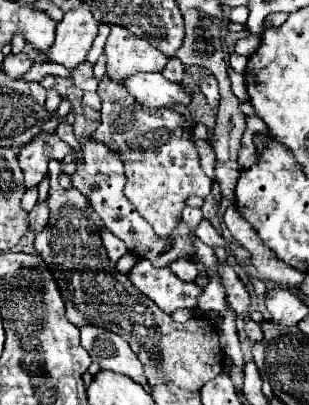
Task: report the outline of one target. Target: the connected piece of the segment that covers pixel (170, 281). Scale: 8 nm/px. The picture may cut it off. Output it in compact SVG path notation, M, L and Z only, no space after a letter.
M141 259L127 277L137 289L141 289L141 293L145 293L169 315L177 309L195 309L203 293L195 281L183 281L169 267L157 269L145 259Z

